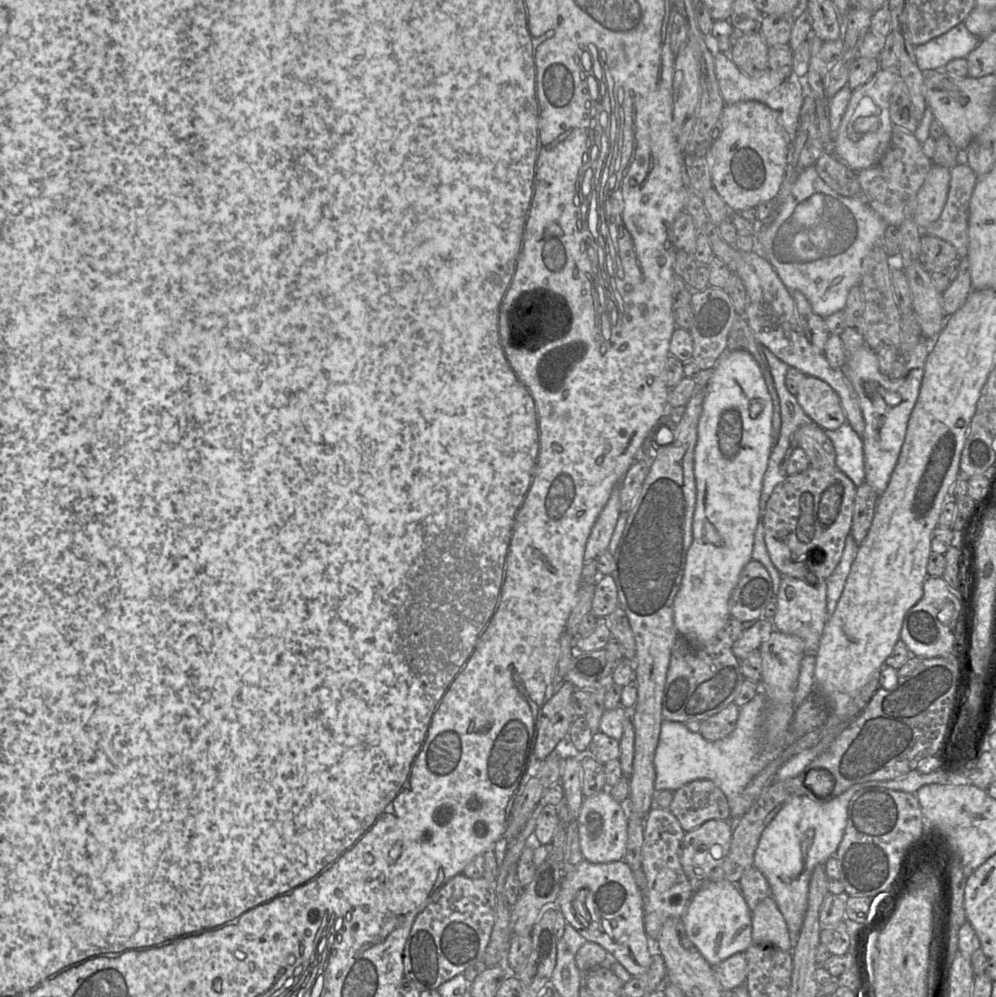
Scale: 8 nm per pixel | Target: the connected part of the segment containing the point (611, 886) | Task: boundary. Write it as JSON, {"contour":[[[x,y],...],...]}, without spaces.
{"contour":[[[582,860],[574,870],[565,873],[560,893],[556,900],[560,910],[570,924],[586,941],[603,947],[611,960],[617,960],[632,977],[646,973],[655,950],[644,927],[644,898],[638,889],[633,871],[622,860],[610,863],[590,863]]]}

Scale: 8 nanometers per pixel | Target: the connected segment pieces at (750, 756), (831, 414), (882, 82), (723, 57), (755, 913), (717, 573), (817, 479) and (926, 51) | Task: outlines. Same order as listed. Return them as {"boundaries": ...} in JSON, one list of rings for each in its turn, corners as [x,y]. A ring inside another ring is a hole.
{"boundaries":[[[[763,691],[739,708],[735,729],[725,738],[706,740],[699,732],[691,732],[681,722],[662,721],[654,765],[656,771],[655,790],[675,792],[694,780],[713,781],[726,795],[728,801],[739,796],[748,783],[772,762],[784,748],[763,748],[763,722],[768,700]]],[[[805,375],[795,397],[804,413],[823,430],[836,430],[846,422],[838,395],[816,377]]],[[[898,67],[886,70],[879,68],[866,84],[852,90],[839,129],[833,134],[833,152],[855,172],[876,165],[889,149],[894,127],[890,119],[889,99],[891,90],[898,80]]],[[[722,51],[714,53],[714,67],[719,90],[725,104],[758,101],[767,105],[772,110],[779,112],[780,121],[787,133],[789,144],[793,142],[798,130],[800,112],[804,103],[804,80],[796,78],[792,71],[779,72],[772,69],[767,69],[755,77],[749,77],[736,66],[728,53]]],[[[772,897],[762,900],[752,911],[752,944],[773,945],[792,952],[785,919]]],[[[725,350],[706,385],[694,450],[697,499],[693,517],[693,541],[687,552],[682,583],[674,598],[674,625],[678,634],[696,648],[709,644],[731,617],[730,595],[744,566],[752,560],[754,535],[760,512],[763,477],[772,450],[773,405],[759,365],[743,350]]],[[[836,466],[832,468],[807,468],[805,471],[788,475],[773,490],[764,516],[764,540],[770,559],[781,575],[819,583],[833,573],[845,547],[847,536],[851,533],[855,484]]],[[[961,23],[947,33],[915,47],[918,68],[922,72],[942,70],[955,59],[966,59],[977,48],[980,40]]]]}

